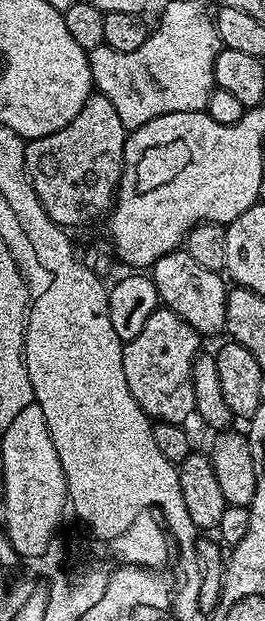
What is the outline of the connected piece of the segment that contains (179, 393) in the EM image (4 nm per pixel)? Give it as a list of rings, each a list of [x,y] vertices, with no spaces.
[[[162,306],[149,314],[149,322],[145,322],[137,338],[124,343],[123,369],[125,382],[129,382],[129,394],[133,394],[137,406],[152,421],[183,424],[190,416],[196,415],[193,366],[201,352],[199,343],[199,333],[180,316],[173,314],[173,310]]]

